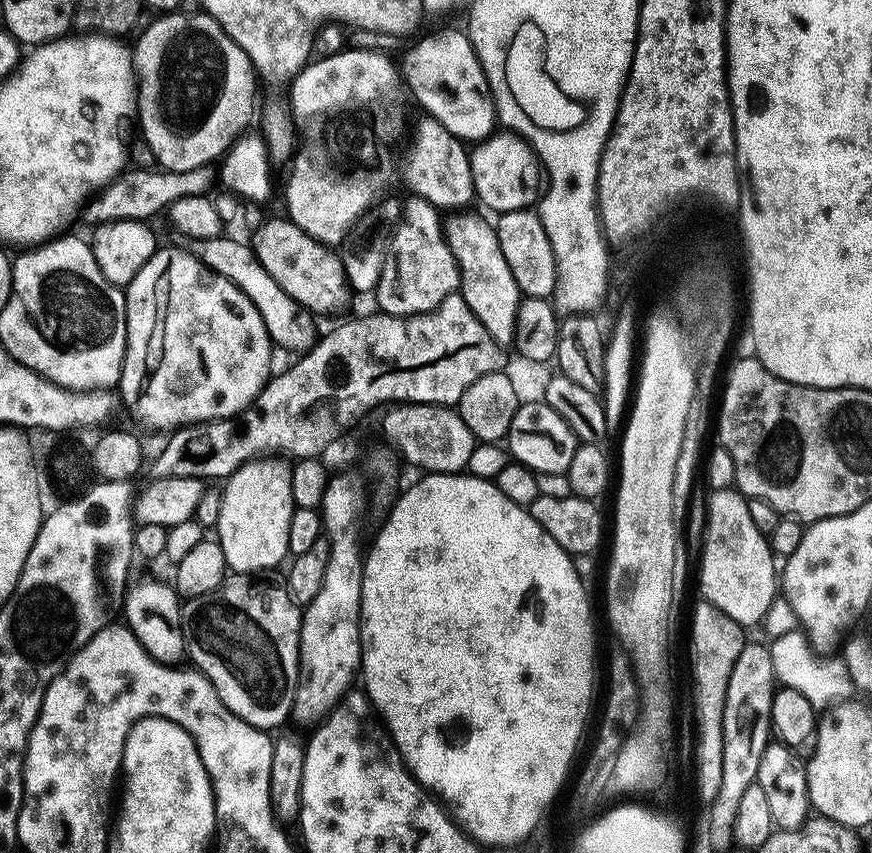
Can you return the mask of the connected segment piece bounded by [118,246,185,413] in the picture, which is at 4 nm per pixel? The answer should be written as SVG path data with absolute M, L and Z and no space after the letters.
M180 246L161 247L138 270L138 274L126 286L126 322L128 345L124 351L124 369L120 371L119 393L128 398L133 413L140 408L140 400L148 396L160 364L164 364L164 336L168 336L168 304L172 304L172 256L181 256L185 249Z

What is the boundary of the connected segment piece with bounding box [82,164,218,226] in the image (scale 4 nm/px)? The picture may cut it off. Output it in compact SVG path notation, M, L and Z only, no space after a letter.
M204 164L200 168L185 172L166 172L152 168L140 168L137 172L125 170L112 183L101 187L95 193L97 196L88 205L83 205L85 222L92 224L91 226L99 226L109 224L112 220L147 221L148 216L154 215L162 208L167 209L176 200L205 195L209 191L207 188L212 183L215 185L218 180L217 169L212 164Z

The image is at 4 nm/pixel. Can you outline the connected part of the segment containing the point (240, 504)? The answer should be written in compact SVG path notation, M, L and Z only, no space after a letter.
M257 458L243 464L237 472L227 477L225 488L220 497L220 517L214 529L222 546L222 554L226 554L226 562L232 572L264 574L267 568L275 564L283 565L284 556L289 555L288 535L290 534L290 518L292 517L293 500L291 494L292 469L284 458Z

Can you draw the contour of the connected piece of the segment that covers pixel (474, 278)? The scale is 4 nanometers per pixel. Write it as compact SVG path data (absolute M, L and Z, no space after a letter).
M452 214L446 220L448 244L460 267L459 291L482 326L486 326L490 338L498 345L511 345L516 338L516 315L522 299L520 287L514 282L514 274L510 274L510 266L506 266L506 258L502 258L495 227L480 216L462 215L466 214Z

